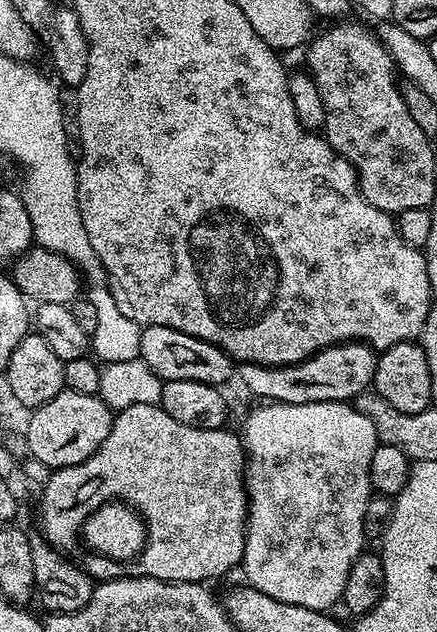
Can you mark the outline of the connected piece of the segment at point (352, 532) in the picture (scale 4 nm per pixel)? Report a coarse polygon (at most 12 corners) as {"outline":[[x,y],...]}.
{"outline":[[245,418],[244,581],[328,611],[366,545],[375,424]]}

